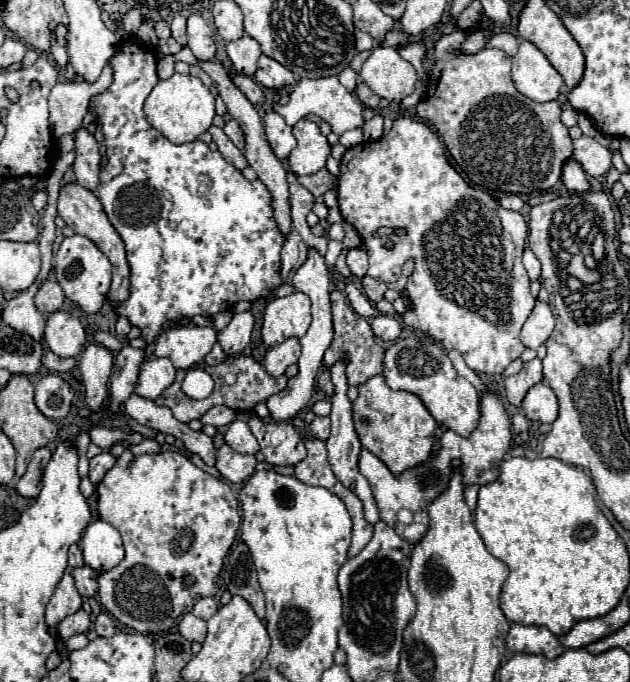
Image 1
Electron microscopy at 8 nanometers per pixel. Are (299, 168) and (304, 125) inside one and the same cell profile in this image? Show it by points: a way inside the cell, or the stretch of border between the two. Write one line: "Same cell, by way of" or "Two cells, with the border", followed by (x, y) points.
Same cell, by way of (301, 146)

